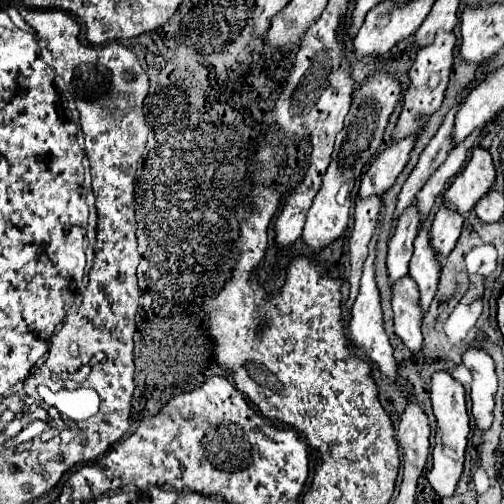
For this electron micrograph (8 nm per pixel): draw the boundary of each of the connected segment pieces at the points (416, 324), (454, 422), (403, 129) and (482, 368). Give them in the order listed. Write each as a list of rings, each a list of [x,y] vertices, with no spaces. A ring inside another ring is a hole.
[[[402,277],[398,285],[394,285],[392,293],[392,309],[394,309],[394,333],[402,339],[402,343],[410,351],[422,349],[422,309],[418,309],[418,287],[410,277]]]
[[[438,371],[432,375],[432,387],[430,387],[430,399],[432,399],[432,413],[436,417],[436,445],[432,451],[434,467],[428,473],[428,483],[434,489],[438,497],[452,497],[458,479],[462,475],[464,467],[464,451],[468,443],[468,415],[466,415],[466,401],[464,401],[464,387],[446,371]]]
[[[438,31],[434,43],[428,45],[428,47],[422,47],[416,53],[416,61],[414,61],[412,69],[408,71],[410,85],[408,85],[408,89],[404,93],[404,105],[402,105],[396,129],[392,133],[392,141],[400,141],[400,139],[410,137],[416,131],[420,131],[426,125],[426,121],[430,119],[430,115],[434,111],[438,111],[438,107],[442,105],[444,91],[446,91],[446,85],[448,85],[448,77],[450,77],[450,71],[452,71],[454,45],[456,45],[456,35],[454,33]]]
[[[470,347],[462,355],[462,363],[472,371],[472,389],[470,389],[470,399],[472,399],[472,415],[476,421],[476,427],[480,431],[488,431],[492,425],[492,409],[494,409],[494,395],[498,389],[498,377],[494,371],[494,359],[478,349]]]

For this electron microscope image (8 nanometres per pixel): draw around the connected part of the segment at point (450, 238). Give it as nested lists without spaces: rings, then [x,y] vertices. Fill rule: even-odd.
[[[444,205],[436,213],[432,229],[430,229],[430,245],[432,245],[438,259],[446,257],[454,249],[454,245],[460,237],[462,221],[464,219],[460,217],[460,213],[448,211]]]

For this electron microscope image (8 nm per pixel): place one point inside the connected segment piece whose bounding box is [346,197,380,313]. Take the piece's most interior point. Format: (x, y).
(366, 211)

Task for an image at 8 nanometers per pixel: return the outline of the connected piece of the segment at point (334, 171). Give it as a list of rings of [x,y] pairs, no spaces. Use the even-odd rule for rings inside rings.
[[[384,71],[374,73],[360,89],[358,95],[352,99],[352,107],[346,115],[344,129],[336,137],[336,147],[332,153],[332,161],[322,177],[322,187],[314,197],[310,211],[306,213],[306,225],[302,231],[302,241],[312,249],[320,251],[332,241],[336,241],[348,223],[348,213],[352,205],[352,189],[356,179],[364,173],[372,157],[376,155],[378,147],[382,145],[382,135],[388,125],[388,117],[396,109],[400,97],[400,83],[388,77]]]

